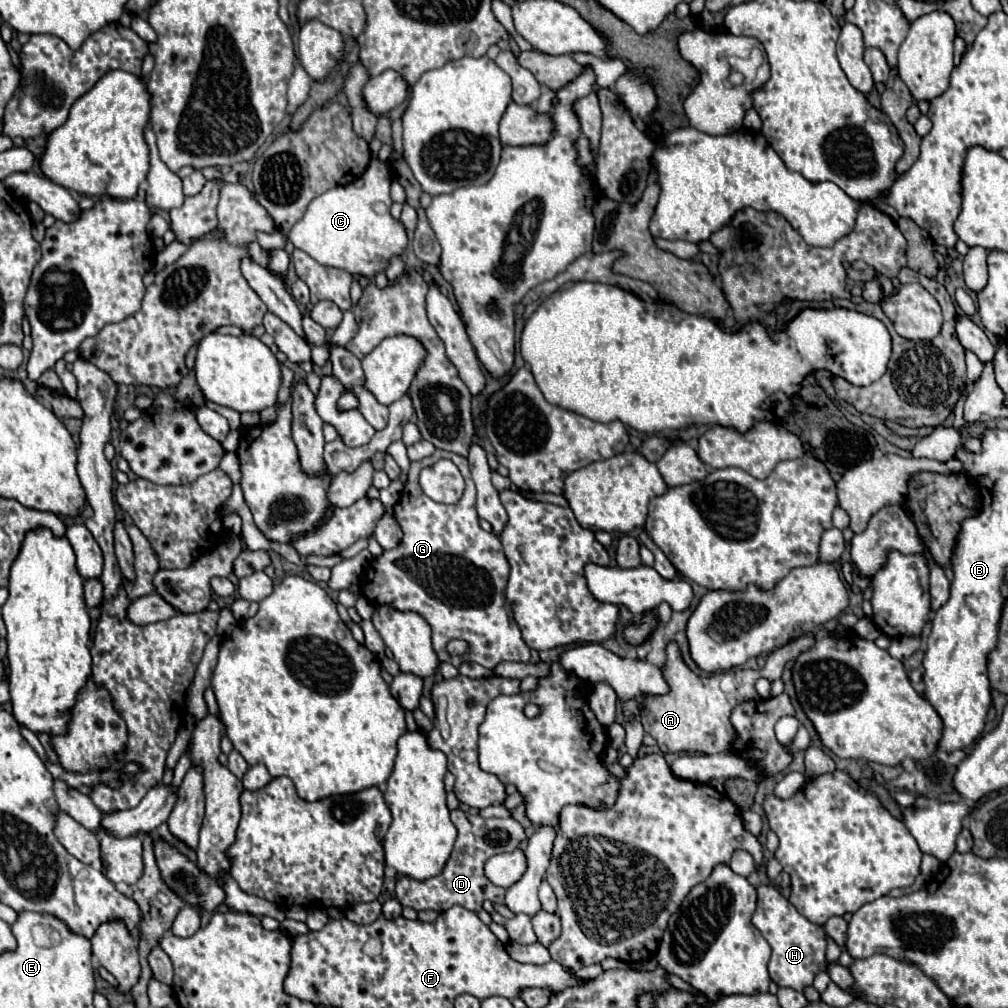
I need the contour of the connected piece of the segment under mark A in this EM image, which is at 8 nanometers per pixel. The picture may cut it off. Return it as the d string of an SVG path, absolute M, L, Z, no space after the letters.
M804 635L800 639L794 639L786 643L784 647L772 651L766 659L766 665L760 671L752 669L736 669L734 675L738 679L738 687L730 693L720 689L722 673L714 673L708 677L696 675L680 655L680 647L676 641L670 641L666 645L666 663L662 667L662 675L670 687L666 695L644 695L642 699L642 725L644 731L650 733L662 753L682 753L682 751L698 751L698 753L722 753L728 751L732 745L732 725L730 725L730 713L736 703L742 703L744 699L760 699L760 695L754 689L756 679L766 677L770 681L780 679L784 667L788 661L794 661L800 653L808 651L814 645L814 635Z

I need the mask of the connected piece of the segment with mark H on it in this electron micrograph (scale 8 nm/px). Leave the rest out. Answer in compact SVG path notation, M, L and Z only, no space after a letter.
M758 885L758 907L752 917L752 923L760 929L760 933L772 949L768 973L778 987L804 991L804 987L812 985L814 975L826 969L824 927L804 919L796 911L796 907L792 907L792 903L788 903L788 899L780 895L780 891L774 885Z

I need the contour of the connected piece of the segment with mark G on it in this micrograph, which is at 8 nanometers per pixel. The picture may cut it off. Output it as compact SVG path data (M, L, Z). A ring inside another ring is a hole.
M436 451L432 457L416 461L410 465L408 471L408 481L404 485L404 493L400 501L394 505L394 517L402 527L404 537L394 549L382 551L382 555L374 557L370 565L366 567L366 573L360 581L360 591L362 595L372 603L372 605L388 605L398 611L414 611L420 617L426 619L426 623L432 627L432 643L434 651L438 653L440 661L452 663L454 667L460 667L462 663L478 663L486 669L494 669L502 661L518 661L518 663L528 663L530 661L530 647L522 641L520 629L508 615L508 605L504 599L504 587L510 575L510 565L508 559L504 557L502 543L496 533L486 533L480 527L480 519L476 513L476 489L474 481L470 477L470 467L468 459L460 457L450 451ZM440 459L450 459L462 473L466 481L466 491L464 497L454 503L454 505L444 505L432 501L420 487L418 483L418 471L424 467L440 461ZM450 639L466 639L470 643L470 651L462 657L452 657L446 653L446 643Z

